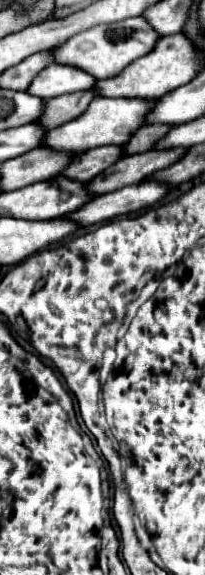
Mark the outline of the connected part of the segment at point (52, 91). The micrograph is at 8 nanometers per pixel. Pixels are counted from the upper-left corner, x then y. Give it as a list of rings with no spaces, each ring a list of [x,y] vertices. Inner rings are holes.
[[[48,65],[42,69],[26,89],[26,93],[40,97],[40,99],[52,99],[66,93],[76,93],[80,89],[90,89],[94,85],[94,77],[88,77],[88,73],[80,73],[80,69],[70,69],[64,65]]]

